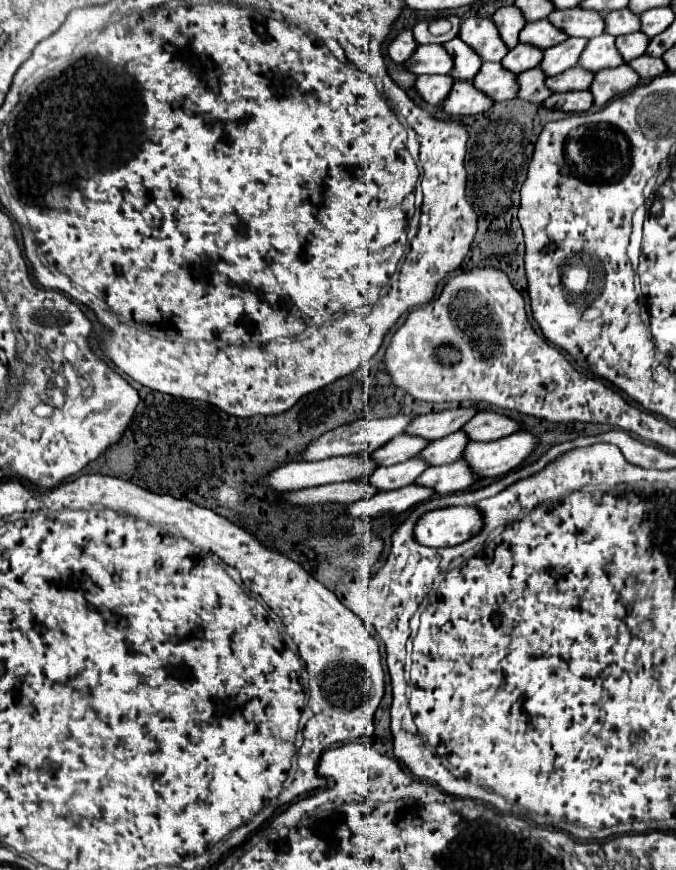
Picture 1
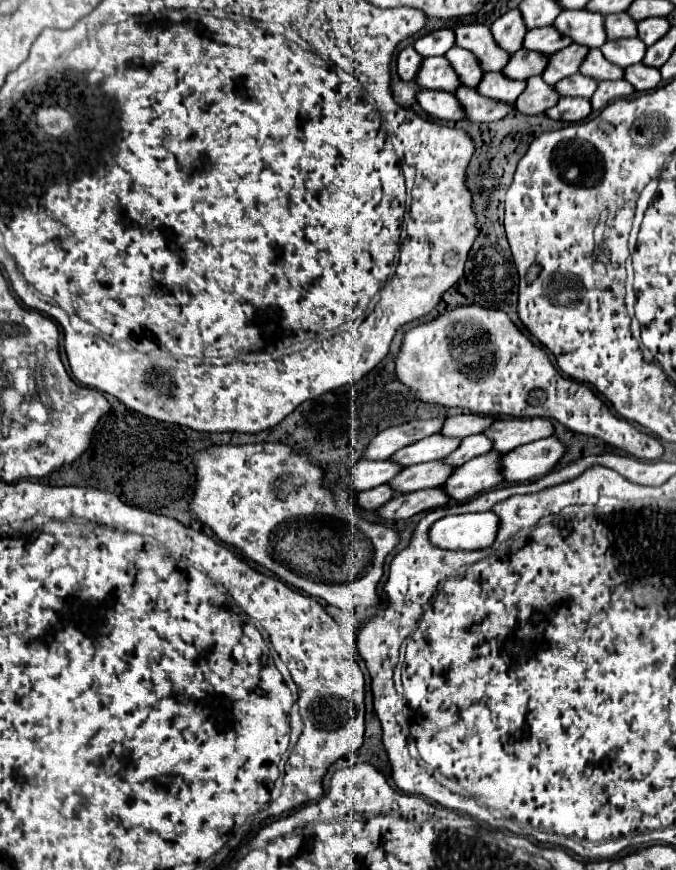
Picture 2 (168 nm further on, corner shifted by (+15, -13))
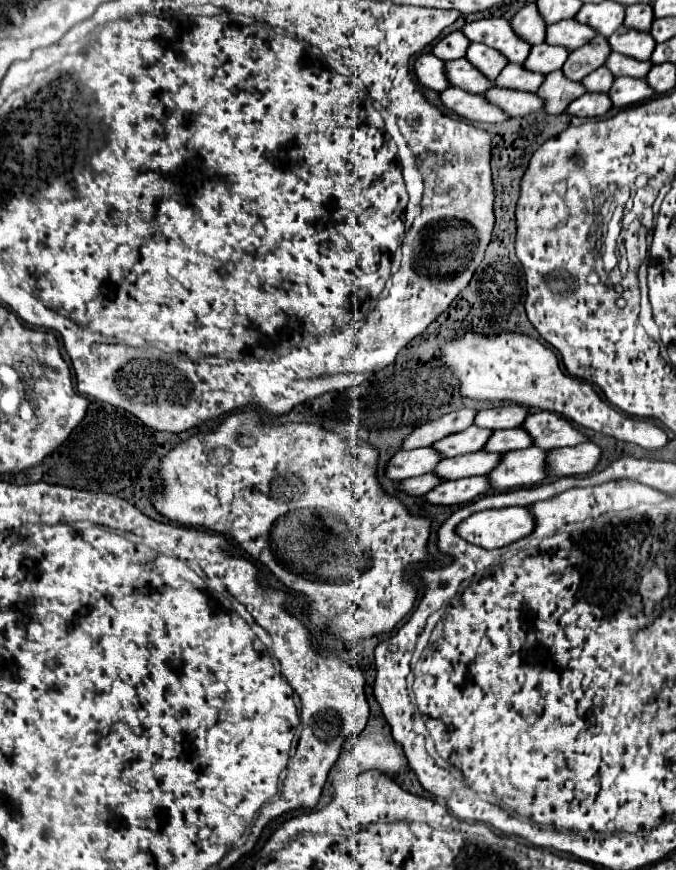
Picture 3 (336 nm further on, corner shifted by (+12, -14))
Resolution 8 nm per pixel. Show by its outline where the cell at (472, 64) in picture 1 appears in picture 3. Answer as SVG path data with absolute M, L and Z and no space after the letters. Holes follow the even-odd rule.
M471 43L469 49L467 49L465 59L469 59L471 65L477 67L489 81L495 81L495 77L507 65L507 59L499 51L491 49L483 43Z

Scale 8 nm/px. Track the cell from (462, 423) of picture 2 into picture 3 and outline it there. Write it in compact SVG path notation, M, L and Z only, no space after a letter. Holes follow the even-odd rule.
M503 405L503 407L495 407L495 409L485 409L479 411L473 419L473 425L483 427L483 429L511 429L511 427L519 427L519 423L523 423L523 419L527 417L527 409L525 407L515 407L515 405Z

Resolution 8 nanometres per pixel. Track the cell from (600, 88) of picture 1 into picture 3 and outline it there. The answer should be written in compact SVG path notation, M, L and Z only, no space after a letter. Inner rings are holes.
M615 77L613 87L609 91L609 99L613 107L623 109L637 103L643 103L653 97L653 89L645 83L645 79L631 79L631 77Z

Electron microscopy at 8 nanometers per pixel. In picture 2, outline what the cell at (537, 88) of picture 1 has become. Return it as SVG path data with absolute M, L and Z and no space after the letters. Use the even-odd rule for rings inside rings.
M540 76L528 78L528 86L524 94L516 100L516 110L522 114L544 114L548 108L556 106L560 100L560 94L556 94L556 88L546 84Z

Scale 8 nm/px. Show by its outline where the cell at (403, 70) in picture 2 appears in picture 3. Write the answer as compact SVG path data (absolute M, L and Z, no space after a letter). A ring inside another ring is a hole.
M421 53L417 59L415 59L415 75L417 75L417 81L423 85L423 87L429 87L433 91L443 91L449 87L447 83L447 77L445 77L445 71L443 71L443 61L437 59L435 55L431 53Z

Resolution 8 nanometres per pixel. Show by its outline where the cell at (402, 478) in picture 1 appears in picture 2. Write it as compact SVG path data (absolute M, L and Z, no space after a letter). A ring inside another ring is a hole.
M442 460L424 462L424 464L416 464L416 466L404 468L388 484L400 494L422 490L422 488L434 488L434 486L442 486L450 478L452 470L454 470L454 466L448 466Z

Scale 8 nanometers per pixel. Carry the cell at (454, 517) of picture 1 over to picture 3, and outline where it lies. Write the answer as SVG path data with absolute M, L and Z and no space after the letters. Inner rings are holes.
M509 507L473 513L455 527L455 533L477 547L499 549L529 535L531 527L533 519L527 507Z

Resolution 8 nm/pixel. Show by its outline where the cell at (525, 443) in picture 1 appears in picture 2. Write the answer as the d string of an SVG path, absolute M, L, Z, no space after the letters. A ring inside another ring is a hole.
M556 436L520 446L502 458L504 478L510 482L528 482L542 478L542 474L554 470L566 452L566 444L562 444Z

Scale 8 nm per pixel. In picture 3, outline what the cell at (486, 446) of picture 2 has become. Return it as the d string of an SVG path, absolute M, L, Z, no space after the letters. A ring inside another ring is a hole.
M503 429L503 431L493 431L483 451L501 453L501 451L513 451L525 447L531 447L531 439L527 439L527 433L523 429Z

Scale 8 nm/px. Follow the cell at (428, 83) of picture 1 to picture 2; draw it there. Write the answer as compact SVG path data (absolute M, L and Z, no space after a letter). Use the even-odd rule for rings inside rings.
M422 90L418 94L420 106L436 120L448 120L448 122L458 122L464 120L464 108L460 106L456 94L444 92L444 90Z

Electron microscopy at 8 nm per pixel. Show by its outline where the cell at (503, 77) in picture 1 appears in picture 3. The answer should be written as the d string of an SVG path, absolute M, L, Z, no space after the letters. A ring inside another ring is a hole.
M507 63L503 67L503 71L499 73L499 77L495 79L495 85L501 89L515 89L515 91L533 93L539 89L543 79L545 79L545 75L531 73L531 71L523 69L521 65L515 65L515 63Z

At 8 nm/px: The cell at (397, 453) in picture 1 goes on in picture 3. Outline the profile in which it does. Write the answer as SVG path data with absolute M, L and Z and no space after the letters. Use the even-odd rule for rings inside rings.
M467 427L465 431L459 431L455 435L447 435L445 439L439 439L437 443L433 443L431 447L443 457L455 457L455 455L465 455L465 453L473 453L473 451L481 451L483 443L487 443L491 431L483 431L481 427Z

